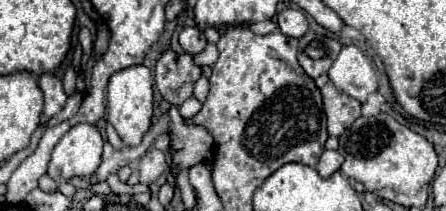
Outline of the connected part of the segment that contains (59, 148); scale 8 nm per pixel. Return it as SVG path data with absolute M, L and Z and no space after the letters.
M76 124L52 150L48 176L52 180L70 180L74 176L92 176L102 156L102 136L92 124Z

